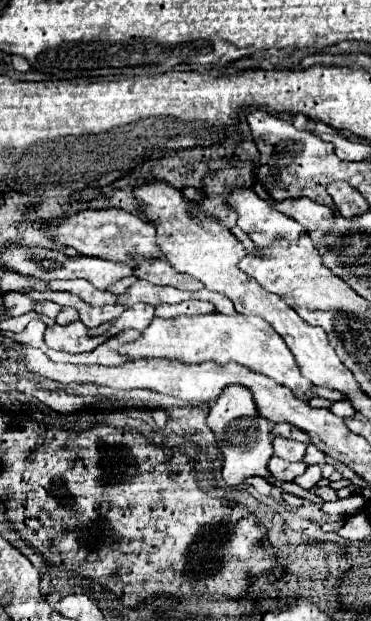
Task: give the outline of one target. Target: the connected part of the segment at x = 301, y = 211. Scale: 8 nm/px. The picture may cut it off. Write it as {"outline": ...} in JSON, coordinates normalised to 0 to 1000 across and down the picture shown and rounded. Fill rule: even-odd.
{"outline":[[[801,319],[801,322],[768,322],[768,325],[736,325],[736,332],[774,345],[790,348],[806,361],[817,361],[849,393],[871,390],[881,377],[892,377],[903,364],[903,351],[892,335],[865,332],[833,319]]]}

